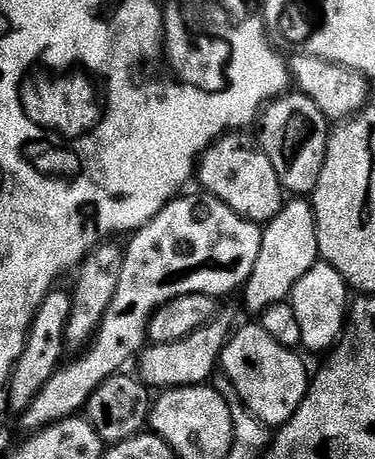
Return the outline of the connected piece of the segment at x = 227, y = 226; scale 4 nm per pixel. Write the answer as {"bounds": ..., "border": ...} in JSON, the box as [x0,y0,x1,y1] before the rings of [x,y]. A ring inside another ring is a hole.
{"bounds":[21,194,263,433],"border":[[[183,194],[171,200],[145,227],[130,237],[131,245],[126,245],[123,254],[121,282],[117,282],[117,294],[113,294],[113,302],[109,302],[109,310],[105,310],[94,340],[86,351],[76,355],[79,356],[76,360],[68,359],[60,364],[53,378],[49,378],[49,382],[41,386],[41,394],[37,394],[37,398],[33,398],[31,405],[21,413],[24,433],[40,432],[53,422],[82,413],[93,390],[97,390],[97,386],[101,386],[101,382],[105,382],[111,376],[120,375],[126,369],[123,367],[130,360],[132,363],[143,351],[148,343],[147,327],[151,315],[158,308],[173,302],[173,298],[181,298],[185,294],[205,294],[222,298],[230,292],[238,293],[246,284],[249,274],[253,274],[257,254],[261,254],[263,228],[229,210],[229,206],[225,206],[225,202],[221,202],[216,196],[187,195]]]}

